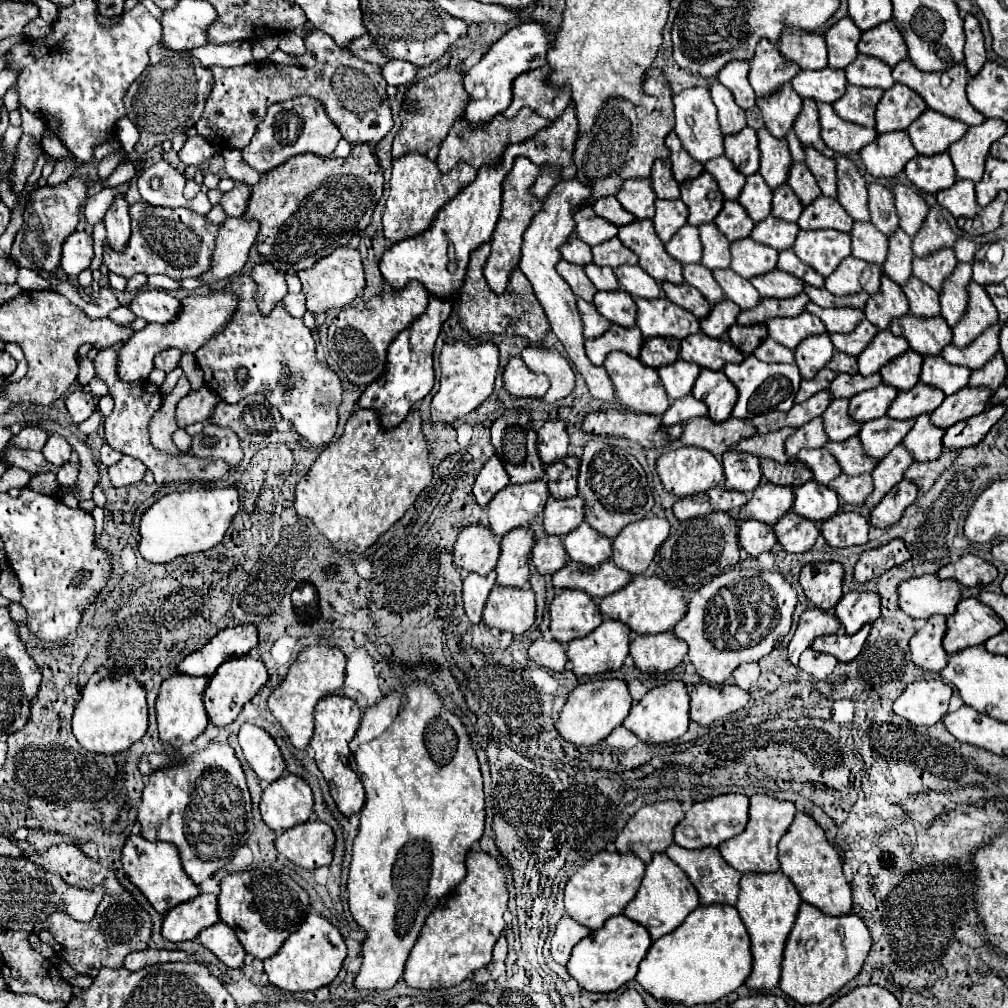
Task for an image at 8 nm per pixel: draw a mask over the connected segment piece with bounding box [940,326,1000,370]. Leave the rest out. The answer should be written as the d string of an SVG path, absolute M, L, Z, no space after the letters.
M1000 326L992 328L992 332L984 332L984 336L980 336L976 344L968 344L968 348L956 348L954 344L948 344L948 348L944 348L940 356L948 364L980 370L998 352L998 334L1000 334Z

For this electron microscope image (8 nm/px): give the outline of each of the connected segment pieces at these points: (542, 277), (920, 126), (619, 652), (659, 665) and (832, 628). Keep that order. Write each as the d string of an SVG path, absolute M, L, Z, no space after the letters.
M560 180L550 194L544 200L542 210L532 218L528 230L524 232L524 242L522 242L522 258L518 268L524 272L524 276L530 280L530 284L534 286L534 292L540 300L540 304L544 306L544 312L550 320L552 332L558 336L558 340L564 344L570 360L574 362L576 370L582 374L582 378L586 380L590 394L594 398L600 400L612 400L614 398L614 388L612 382L606 374L606 370L602 366L594 366L586 352L584 352L584 336L582 336L582 324L580 324L580 314L576 310L576 296L572 294L570 286L560 278L560 274L556 272L556 264L562 258L560 256L560 246L564 244L564 240L568 240L570 232L574 230L574 214L576 210L580 210L592 196L592 188L582 184L580 180Z
M926 110L920 118L908 126L910 140L918 154L922 156L934 156L948 150L950 144L958 142L966 134L968 126L960 120L944 118L942 114L934 110Z
M604 620L590 636L568 644L568 660L576 676L596 676L618 670L628 656L630 632L616 620Z
M672 632L660 636L636 636L630 644L630 656L642 674L660 674L676 668L686 656L688 646Z
M808 608L798 622L798 628L792 636L792 640L788 642L786 650L788 650L788 660L792 664L798 664L800 654L810 648L810 644L818 638L818 636L832 636L836 634L840 628L838 620L834 614L830 612L820 612L818 608Z

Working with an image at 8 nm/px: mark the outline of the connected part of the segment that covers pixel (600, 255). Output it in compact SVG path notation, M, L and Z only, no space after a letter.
M610 238L608 242L594 246L592 254L594 254L594 264L598 264L598 266L616 268L622 264L638 264L636 254L632 250L624 248L618 238Z

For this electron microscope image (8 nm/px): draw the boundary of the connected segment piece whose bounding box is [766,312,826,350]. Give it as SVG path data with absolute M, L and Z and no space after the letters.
M802 312L800 316L794 318L770 318L766 326L768 326L768 336L790 350L794 350L804 338L826 332L820 318L808 312Z

